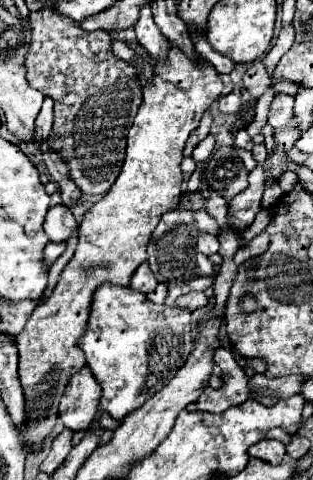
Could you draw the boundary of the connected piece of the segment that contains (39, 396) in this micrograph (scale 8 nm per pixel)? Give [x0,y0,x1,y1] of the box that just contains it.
[17,47,223,449]

